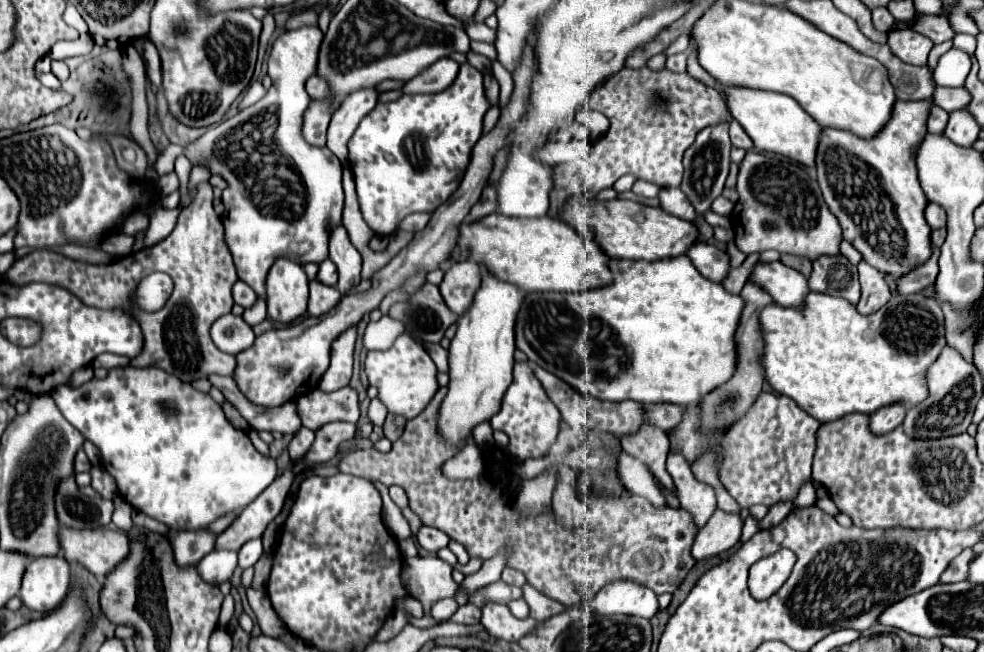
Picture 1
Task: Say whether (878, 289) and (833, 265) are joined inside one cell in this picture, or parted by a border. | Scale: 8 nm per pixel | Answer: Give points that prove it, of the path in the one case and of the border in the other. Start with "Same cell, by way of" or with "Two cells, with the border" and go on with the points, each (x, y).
Two cells, with the border (856, 307), (861, 298), (861, 286), (859, 283), (859, 272), (857, 269), (857, 265)

